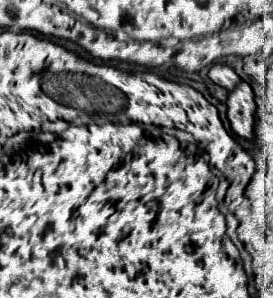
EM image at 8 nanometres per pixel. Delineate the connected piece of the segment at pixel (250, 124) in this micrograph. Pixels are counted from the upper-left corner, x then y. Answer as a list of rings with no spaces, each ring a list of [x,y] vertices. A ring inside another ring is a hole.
[[[241,81],[235,91],[229,93],[227,99],[227,119],[231,123],[231,131],[243,139],[253,139],[255,135],[255,95],[249,83]]]

